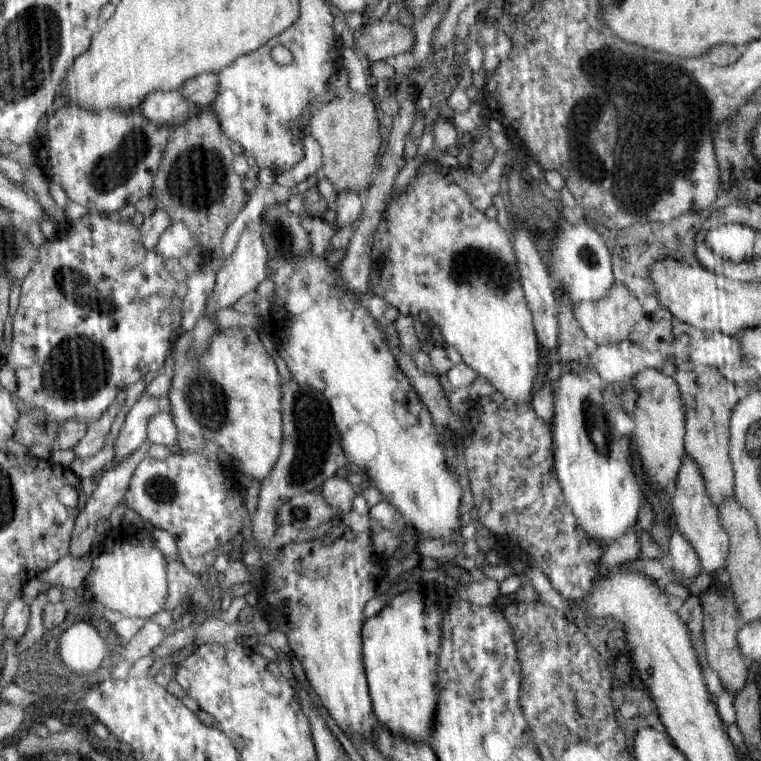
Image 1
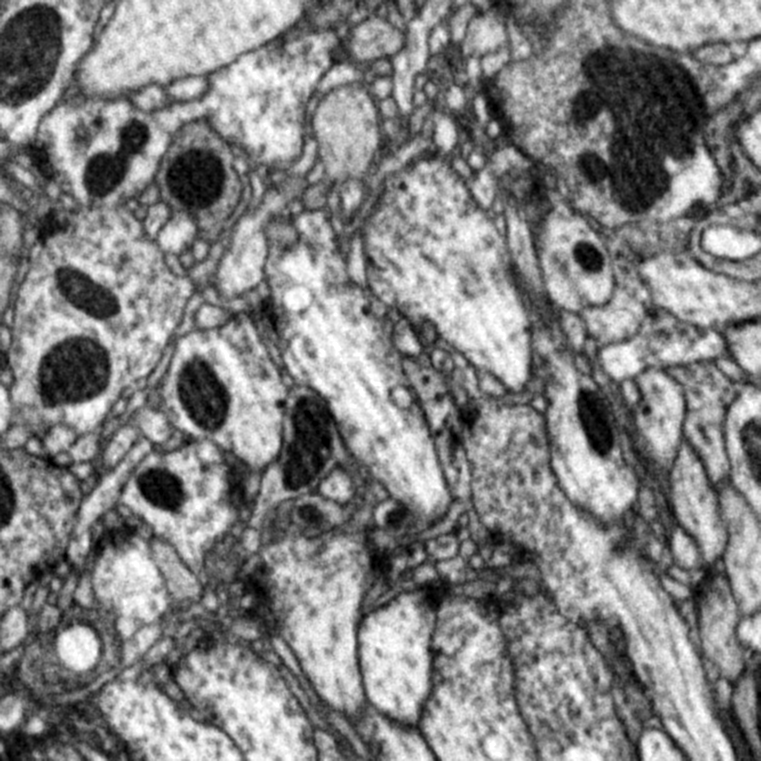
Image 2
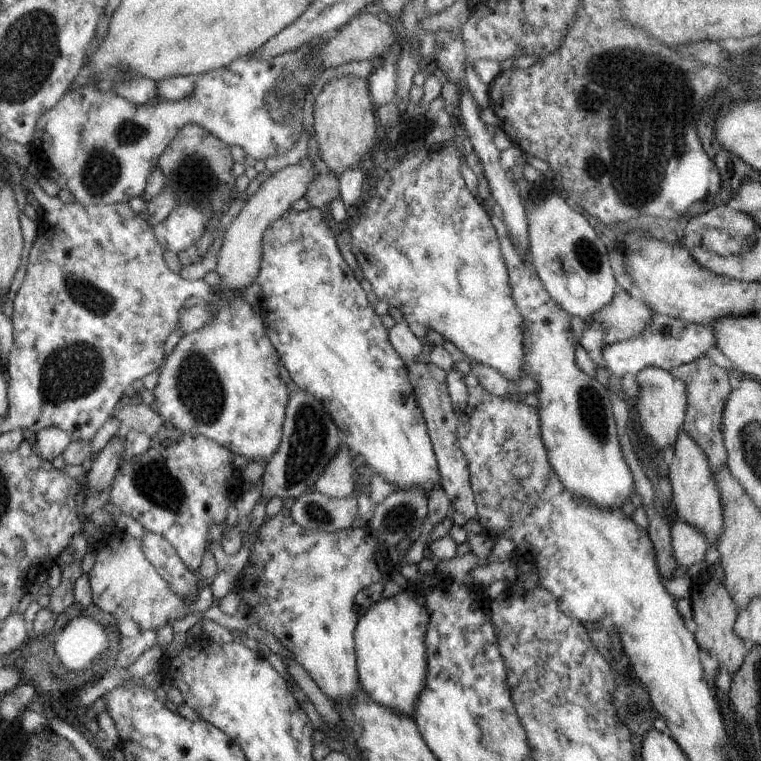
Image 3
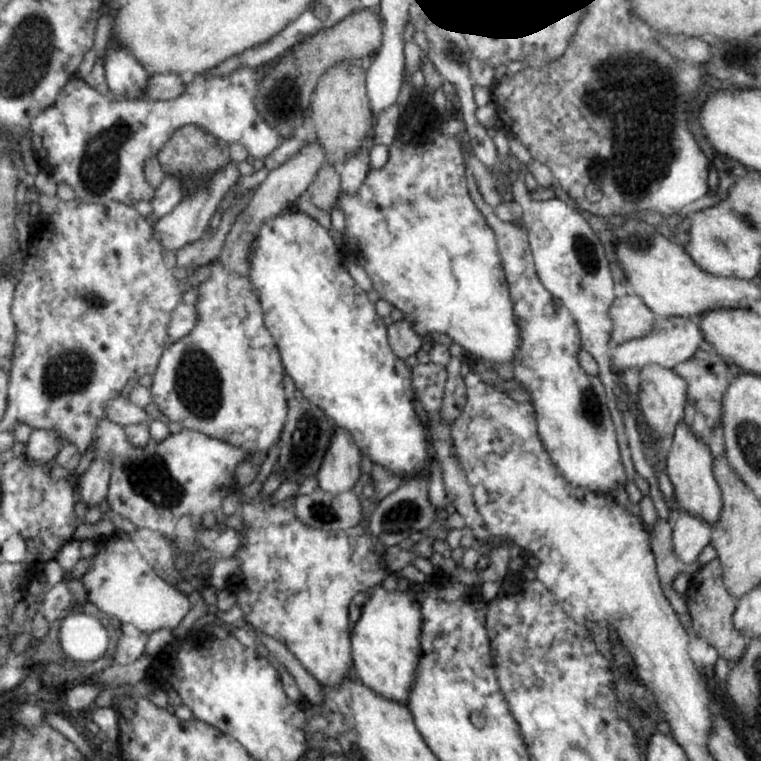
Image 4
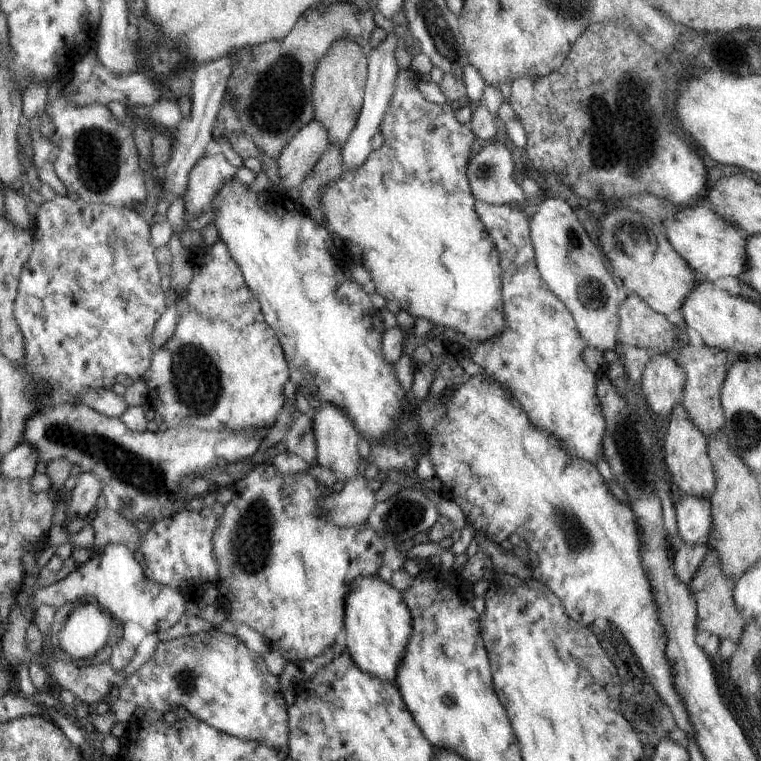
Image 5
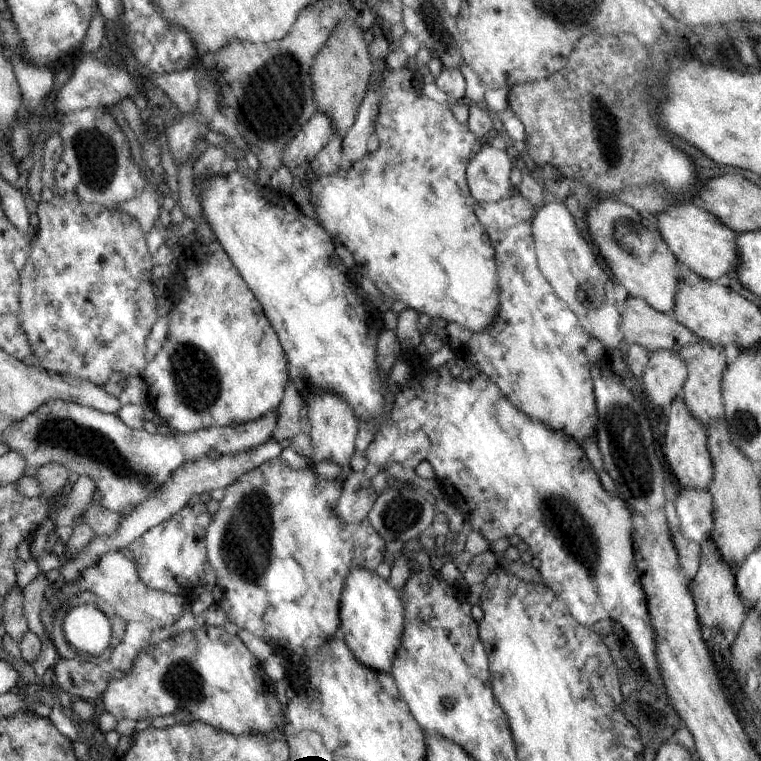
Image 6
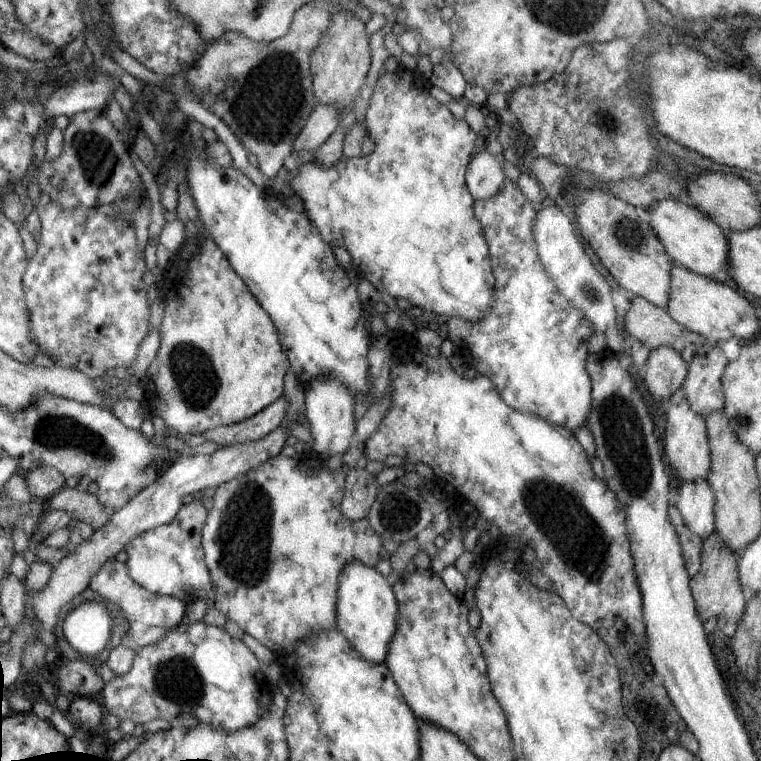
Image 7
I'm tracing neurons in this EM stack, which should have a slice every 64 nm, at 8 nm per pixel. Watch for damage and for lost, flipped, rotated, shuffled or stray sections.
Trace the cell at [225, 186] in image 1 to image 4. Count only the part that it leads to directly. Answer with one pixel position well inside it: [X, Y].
[191, 156]

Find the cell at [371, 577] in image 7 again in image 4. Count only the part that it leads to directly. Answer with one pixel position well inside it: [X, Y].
[386, 643]

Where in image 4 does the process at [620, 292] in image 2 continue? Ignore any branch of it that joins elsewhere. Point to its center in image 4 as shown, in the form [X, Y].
[631, 320]

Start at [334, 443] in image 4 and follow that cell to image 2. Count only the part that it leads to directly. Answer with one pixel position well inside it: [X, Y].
[338, 486]

